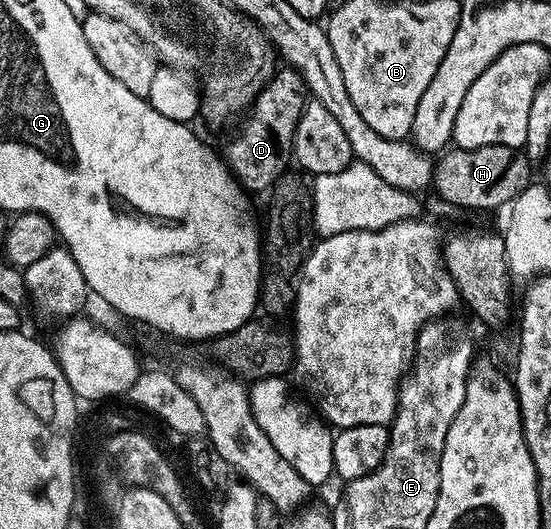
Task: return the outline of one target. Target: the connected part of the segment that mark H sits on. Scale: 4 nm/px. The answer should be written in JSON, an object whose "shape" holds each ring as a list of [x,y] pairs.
{"shape":[[[484,146],[474,150],[449,148],[436,159],[432,189],[437,190],[443,201],[465,210],[505,208],[519,196],[519,192],[530,186],[529,169],[529,159],[524,153],[515,153],[512,146]]]}

